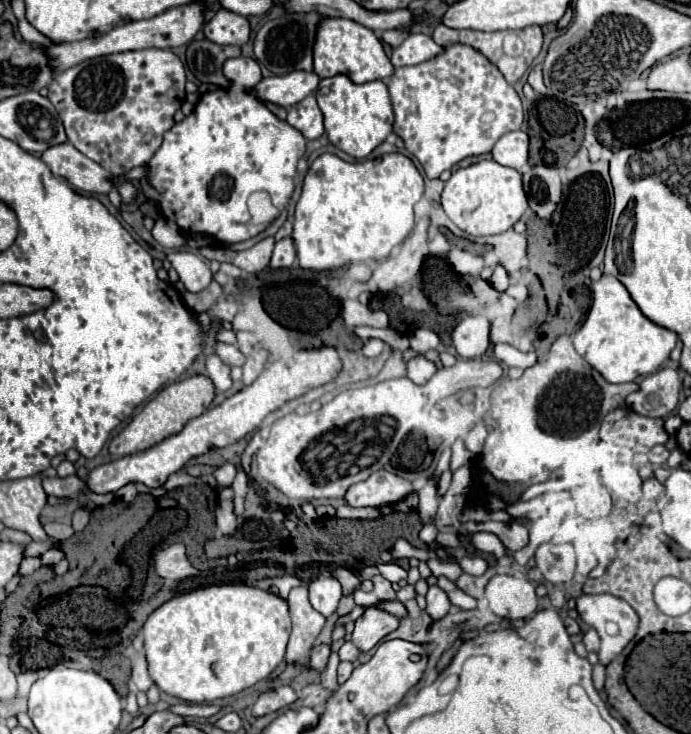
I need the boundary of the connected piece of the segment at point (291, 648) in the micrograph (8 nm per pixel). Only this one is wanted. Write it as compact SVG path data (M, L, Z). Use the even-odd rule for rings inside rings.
M304 585L294 587L290 591L288 607L290 607L290 619L292 619L292 635L290 635L286 657L298 657L296 663L308 665L310 649L314 645L314 639L322 631L326 617L320 615L310 605L308 589Z

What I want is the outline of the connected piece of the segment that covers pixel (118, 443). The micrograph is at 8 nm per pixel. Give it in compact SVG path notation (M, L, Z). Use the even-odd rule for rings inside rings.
M194 375L194 377L188 377L184 381L168 385L152 401L148 401L144 405L144 409L110 441L110 445L108 445L110 455L124 457L124 455L132 455L138 451L146 451L146 449L154 447L156 443L164 441L166 437L182 431L182 427L190 419L202 415L210 407L214 395L216 395L216 389L214 389L212 381L204 375Z

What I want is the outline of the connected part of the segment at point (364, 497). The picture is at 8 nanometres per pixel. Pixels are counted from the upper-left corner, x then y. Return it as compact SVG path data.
M376 471L366 481L352 485L346 493L350 507L382 507L402 501L414 491L408 479L388 471Z

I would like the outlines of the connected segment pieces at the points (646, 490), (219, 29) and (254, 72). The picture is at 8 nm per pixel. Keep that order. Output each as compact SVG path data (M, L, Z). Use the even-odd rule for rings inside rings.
M646 479L646 481L644 481L644 485L642 485L642 495L644 495L646 499L654 501L654 499L658 499L662 493L664 493L664 485L662 485L662 483L658 483L656 479Z
M220 9L208 25L204 25L204 35L218 45L244 45L250 39L250 25L246 17Z
M248 57L226 59L222 71L224 71L224 77L228 81L242 83L246 87L254 87L262 79L262 73L260 73L258 63L254 59L248 59Z

